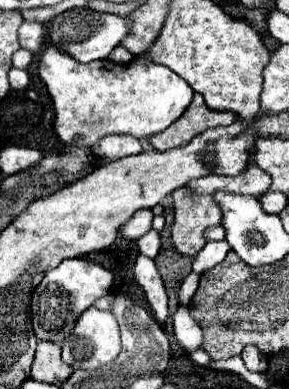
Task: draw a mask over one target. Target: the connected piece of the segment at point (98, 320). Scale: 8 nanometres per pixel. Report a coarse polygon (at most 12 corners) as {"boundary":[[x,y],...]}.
{"boundary":[[88,307],[62,343],[72,369],[98,369],[120,353],[110,311]]}

